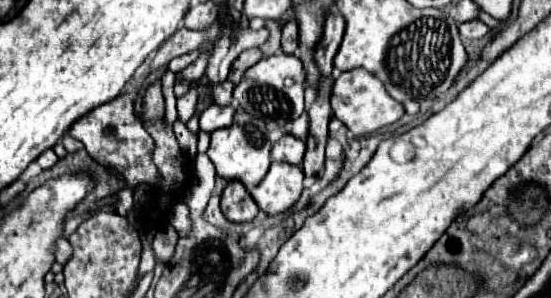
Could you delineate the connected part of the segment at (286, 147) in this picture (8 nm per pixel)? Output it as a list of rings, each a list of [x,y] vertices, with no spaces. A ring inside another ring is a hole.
[[[284,135],[280,141],[274,143],[272,159],[274,161],[286,161],[286,163],[292,163],[292,165],[300,165],[304,151],[306,151],[304,141],[296,139],[294,135]]]

